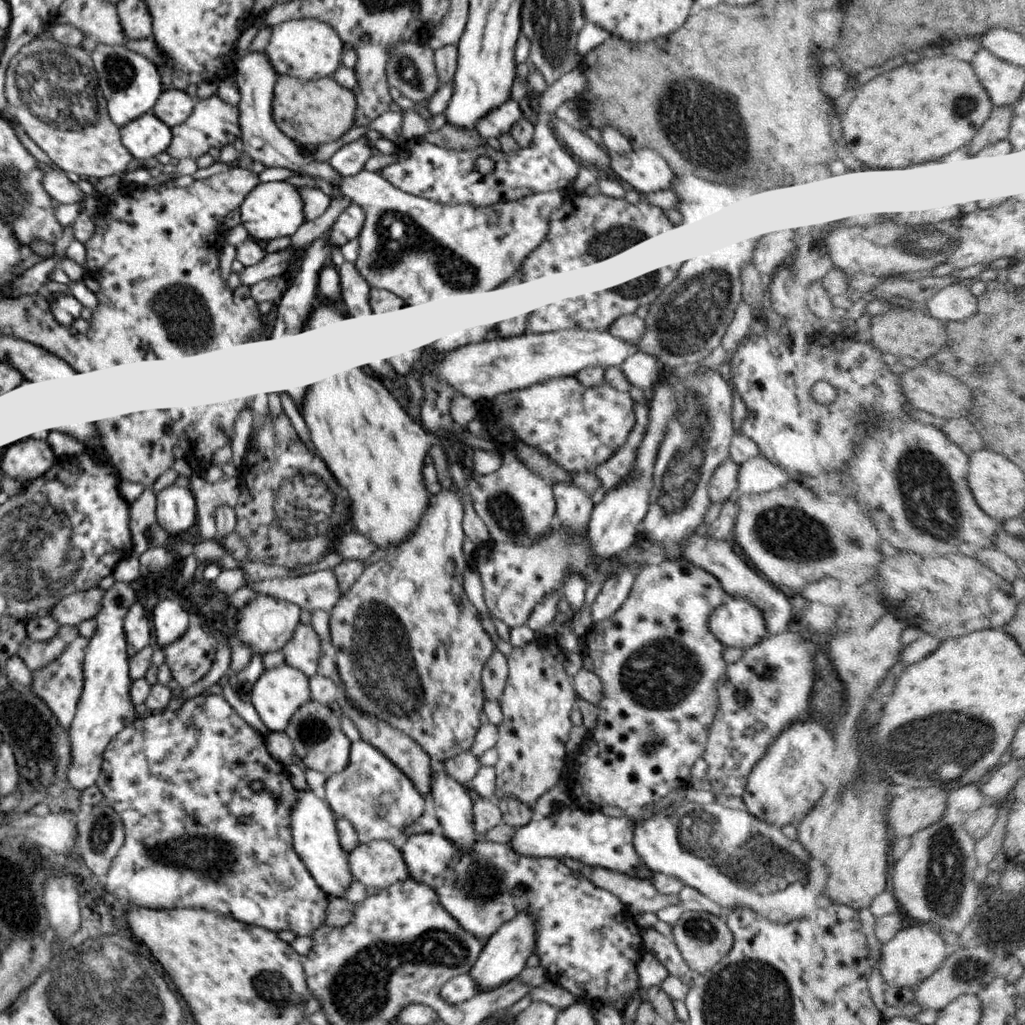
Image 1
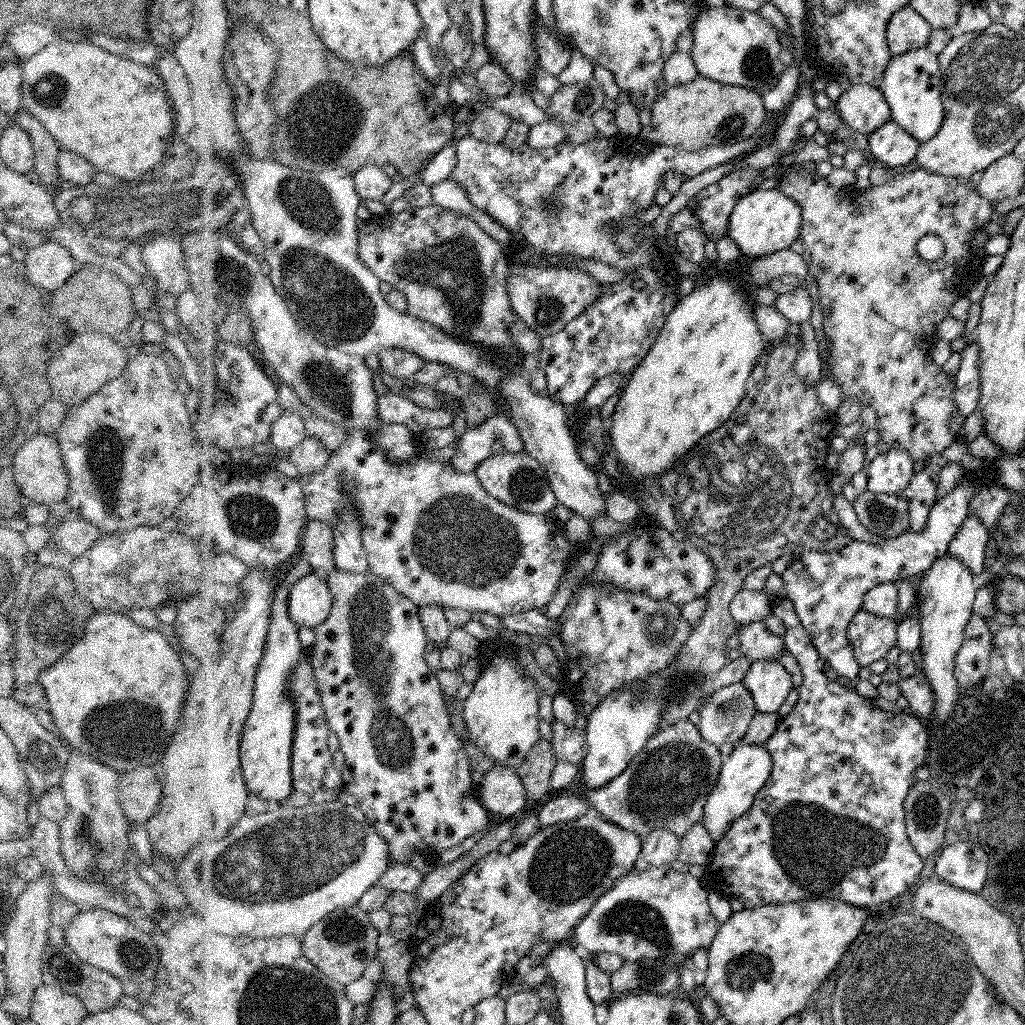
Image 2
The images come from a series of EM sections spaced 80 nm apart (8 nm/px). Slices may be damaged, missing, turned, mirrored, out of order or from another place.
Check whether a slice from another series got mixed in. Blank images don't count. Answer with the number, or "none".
none

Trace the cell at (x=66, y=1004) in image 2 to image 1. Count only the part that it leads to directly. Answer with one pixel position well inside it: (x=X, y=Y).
(x=962, y=1020)

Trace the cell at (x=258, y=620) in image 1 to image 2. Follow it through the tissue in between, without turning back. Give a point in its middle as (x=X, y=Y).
(x=748, y=606)

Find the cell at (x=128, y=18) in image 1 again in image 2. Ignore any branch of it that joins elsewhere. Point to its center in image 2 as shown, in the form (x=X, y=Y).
(x=906, y=30)

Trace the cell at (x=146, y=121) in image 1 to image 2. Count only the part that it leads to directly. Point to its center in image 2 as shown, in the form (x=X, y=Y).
(x=894, y=147)

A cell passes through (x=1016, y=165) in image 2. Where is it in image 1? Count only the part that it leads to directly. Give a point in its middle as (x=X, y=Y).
(x=64, y=191)

